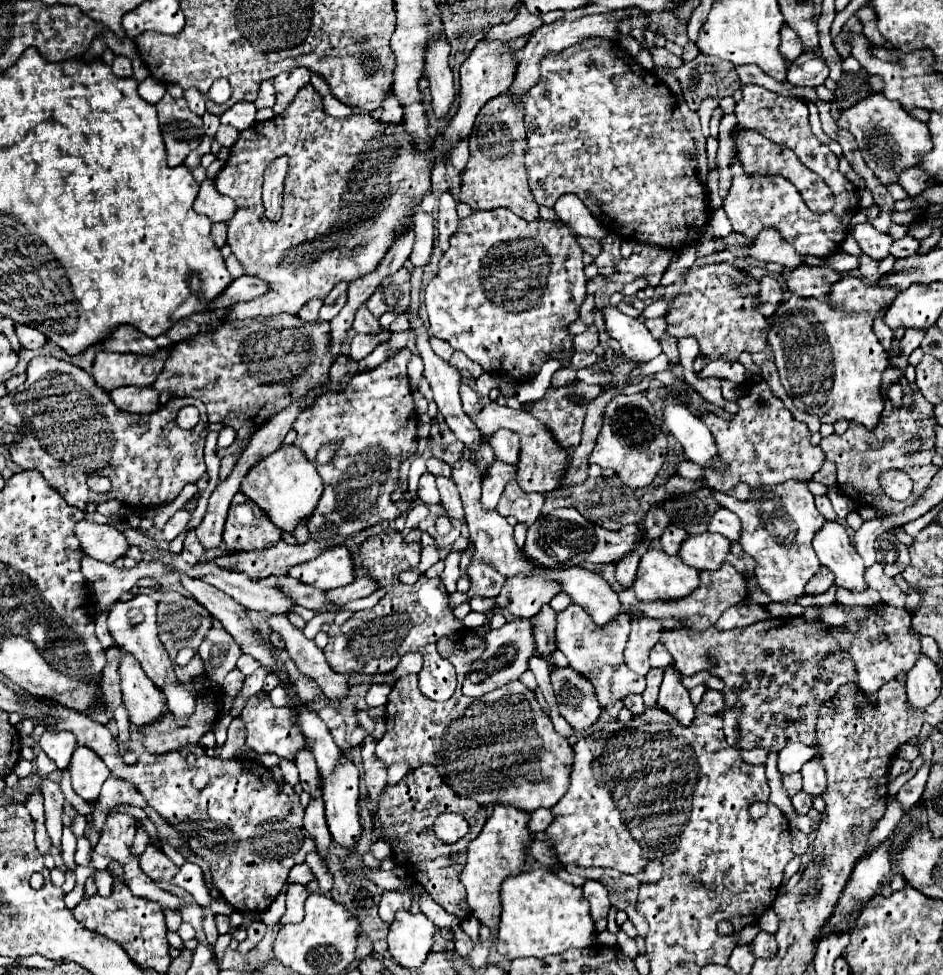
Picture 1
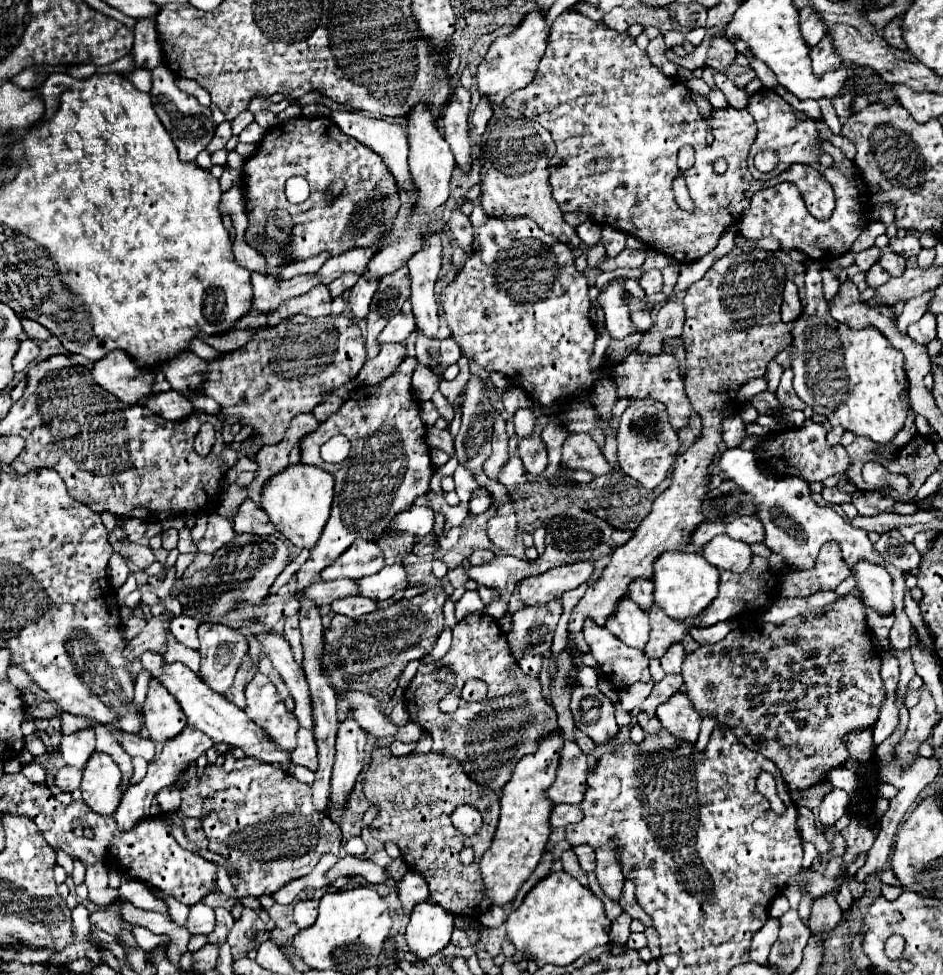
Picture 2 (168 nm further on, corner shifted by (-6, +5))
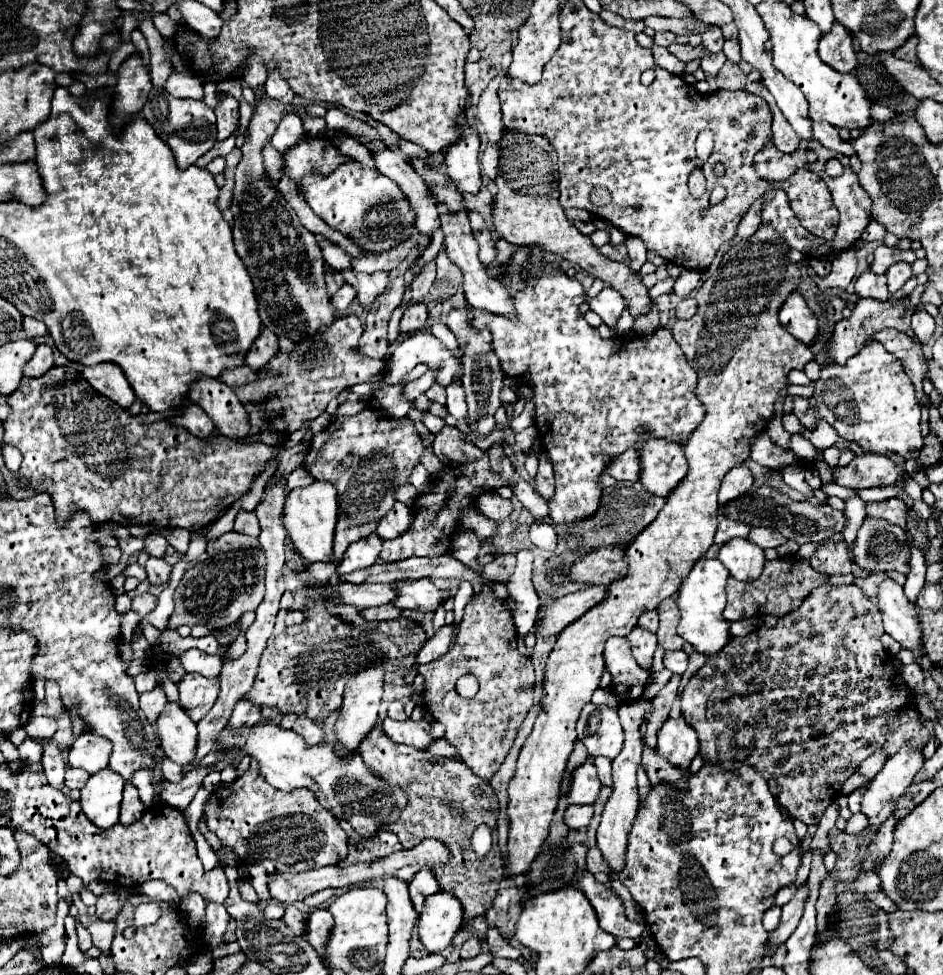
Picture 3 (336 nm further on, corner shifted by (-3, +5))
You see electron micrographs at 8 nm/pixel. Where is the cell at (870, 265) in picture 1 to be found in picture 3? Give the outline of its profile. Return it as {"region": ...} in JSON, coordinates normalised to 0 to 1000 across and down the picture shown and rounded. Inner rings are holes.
{"region":[[[918,276],[910,286],[908,286],[908,294],[906,301],[916,307],[929,307],[929,309],[940,309],[944,305],[942,296],[940,296],[940,282],[929,282],[923,276]]]}

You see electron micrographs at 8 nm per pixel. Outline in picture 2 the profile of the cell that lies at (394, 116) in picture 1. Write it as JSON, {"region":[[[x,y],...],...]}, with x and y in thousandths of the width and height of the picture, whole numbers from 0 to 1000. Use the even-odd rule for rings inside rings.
{"region":[[[353,114],[351,122],[357,126],[357,130],[366,138],[372,138],[374,143],[383,145],[385,149],[389,149],[391,153],[402,157],[406,161],[406,165],[413,169],[413,173],[417,175],[419,186],[423,186],[423,192],[432,200],[440,200],[442,198],[442,194],[438,190],[438,184],[436,184],[436,177],[434,177],[434,171],[432,171],[432,141],[429,141],[427,128],[423,128],[419,124],[404,124],[404,122],[385,120],[383,116],[374,116],[374,114]]]}

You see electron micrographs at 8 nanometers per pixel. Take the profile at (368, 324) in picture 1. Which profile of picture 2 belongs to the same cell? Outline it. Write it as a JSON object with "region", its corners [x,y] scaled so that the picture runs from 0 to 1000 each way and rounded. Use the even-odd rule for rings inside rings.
{"region":[[[383,284],[376,294],[372,296],[372,305],[370,305],[370,317],[372,321],[379,325],[379,327],[387,327],[389,321],[391,321],[391,313],[393,313],[393,307],[400,298],[400,286],[387,286]]]}

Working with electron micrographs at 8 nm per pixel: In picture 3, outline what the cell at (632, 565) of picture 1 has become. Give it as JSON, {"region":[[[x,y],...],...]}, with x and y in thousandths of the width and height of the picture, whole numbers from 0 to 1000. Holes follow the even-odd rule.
{"region":[[[687,627],[687,629],[683,629],[683,631],[679,633],[677,641],[679,641],[681,645],[685,645],[685,647],[696,649],[696,645],[698,645],[698,629],[696,629],[696,627]]]}

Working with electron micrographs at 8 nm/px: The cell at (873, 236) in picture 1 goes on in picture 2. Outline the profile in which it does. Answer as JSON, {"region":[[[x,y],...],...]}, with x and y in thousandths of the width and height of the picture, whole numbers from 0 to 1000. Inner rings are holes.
{"region":[[[932,241],[928,245],[928,253],[932,253],[932,257],[934,257],[934,266],[932,266],[934,274],[941,276],[945,282],[955,282],[958,276],[960,276],[960,266],[953,264],[953,259],[949,259],[945,255],[943,243],[941,241]]]}

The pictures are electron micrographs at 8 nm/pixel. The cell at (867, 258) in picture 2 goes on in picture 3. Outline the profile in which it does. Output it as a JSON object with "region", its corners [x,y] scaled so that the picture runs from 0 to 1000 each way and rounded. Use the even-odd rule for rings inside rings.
{"region":[[[935,251],[927,259],[927,272],[923,276],[929,282],[935,282],[935,280],[940,280],[944,276],[944,272],[954,270],[954,268],[967,272],[971,268],[971,259],[969,257],[957,257],[957,255],[944,255],[944,253]]]}

